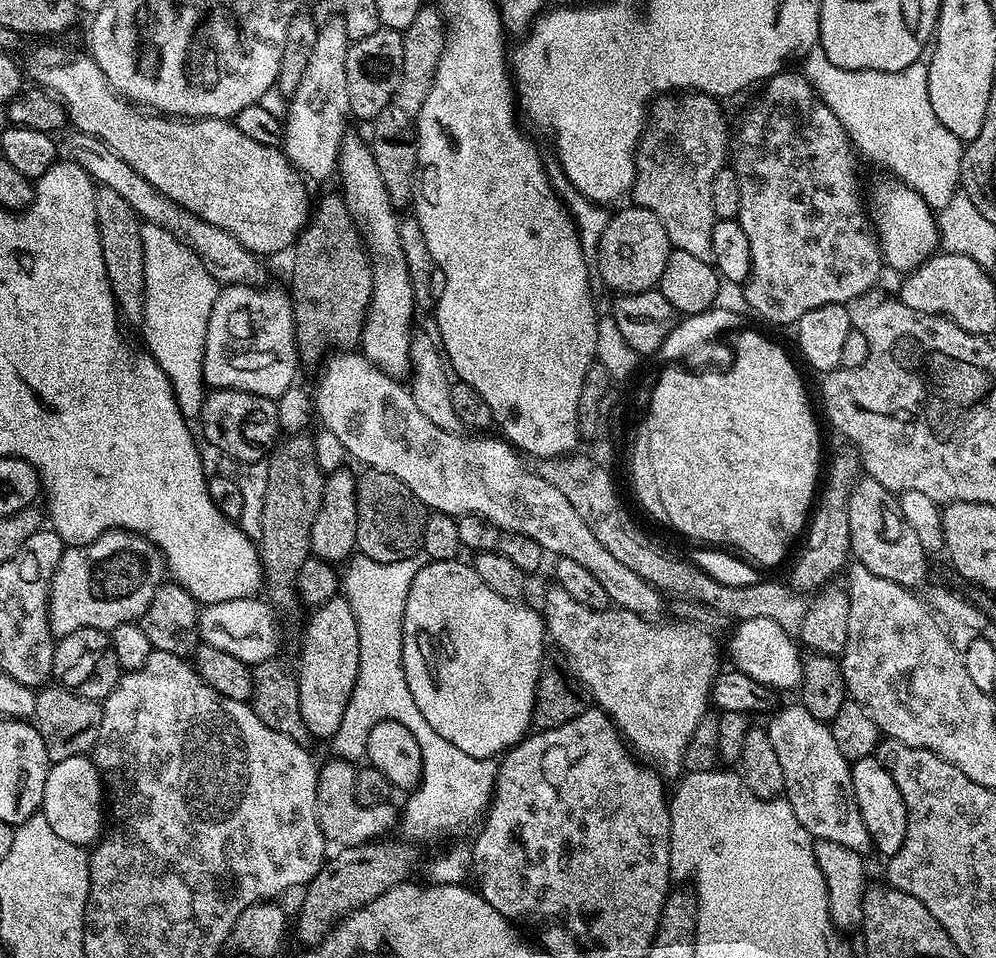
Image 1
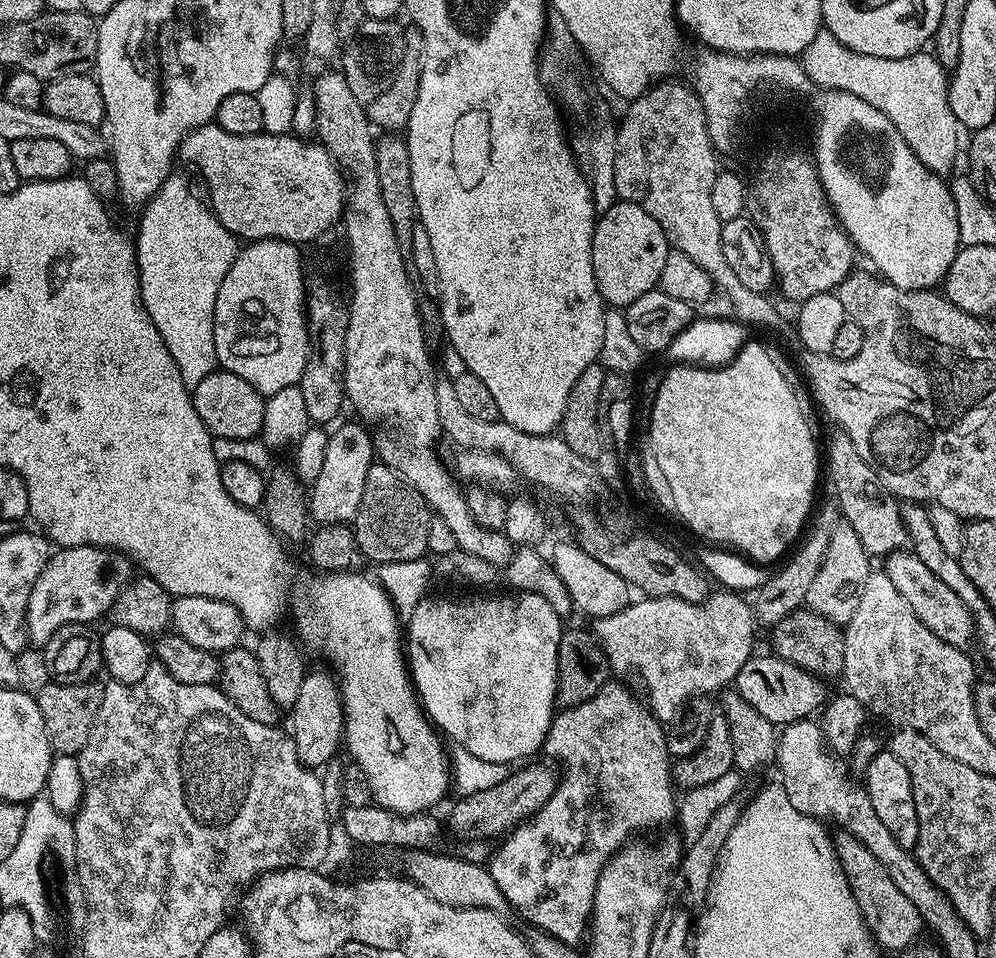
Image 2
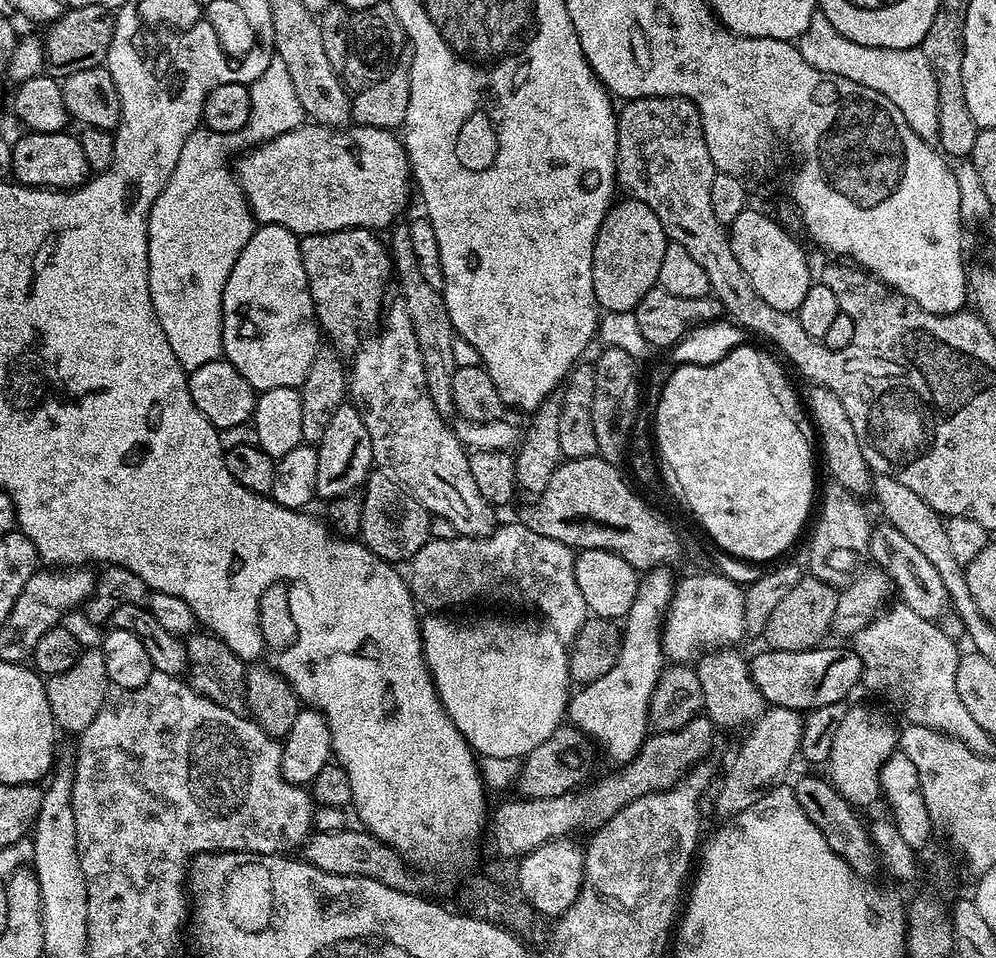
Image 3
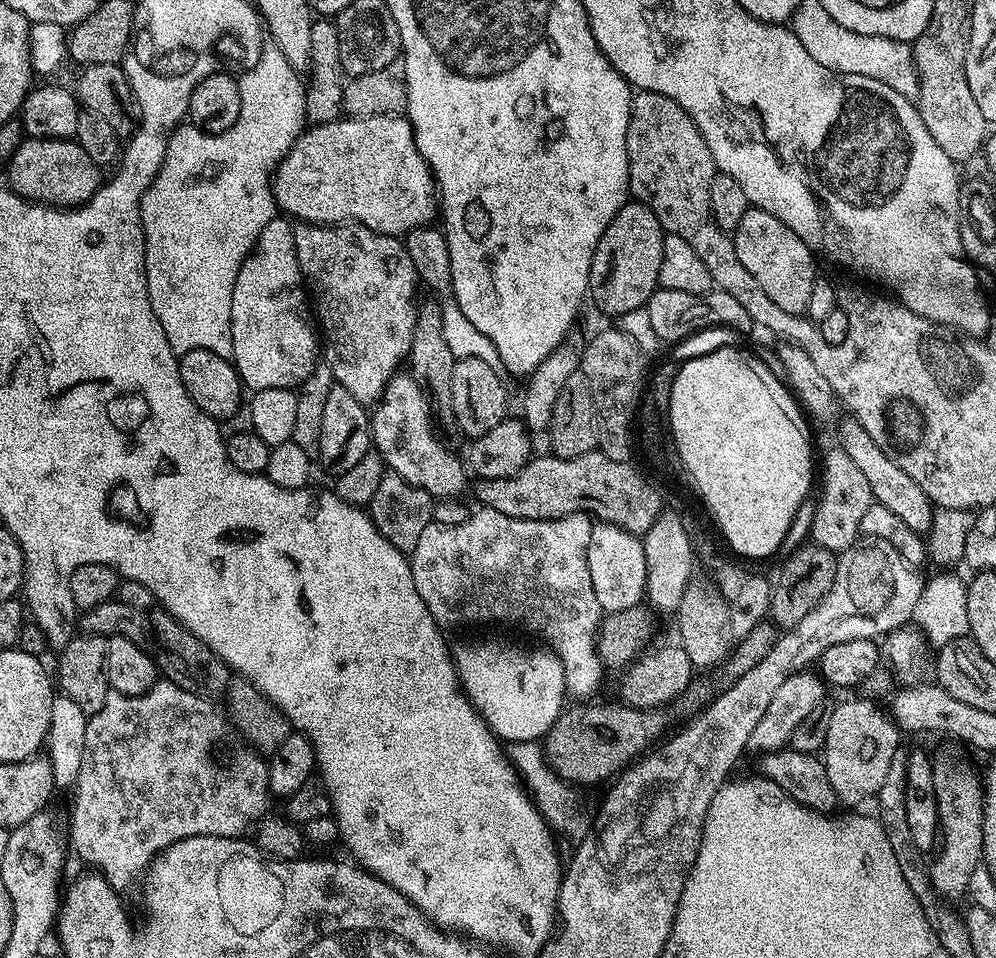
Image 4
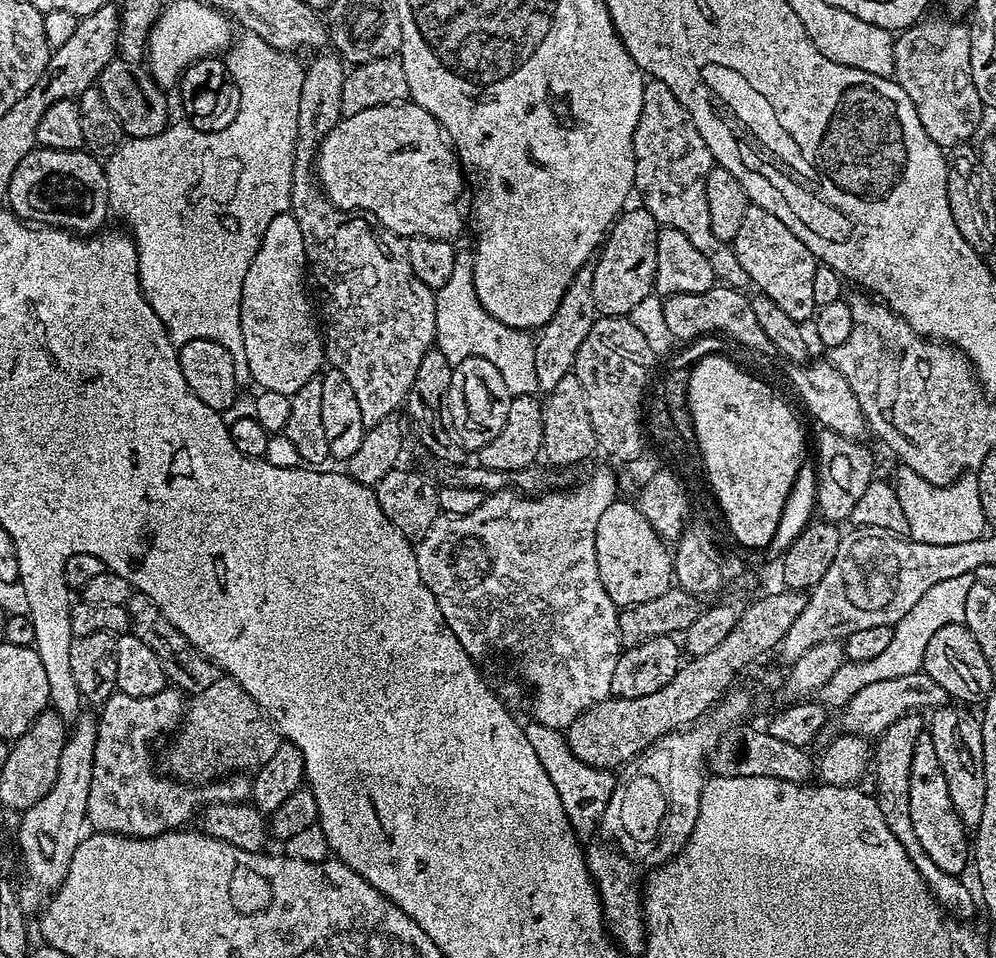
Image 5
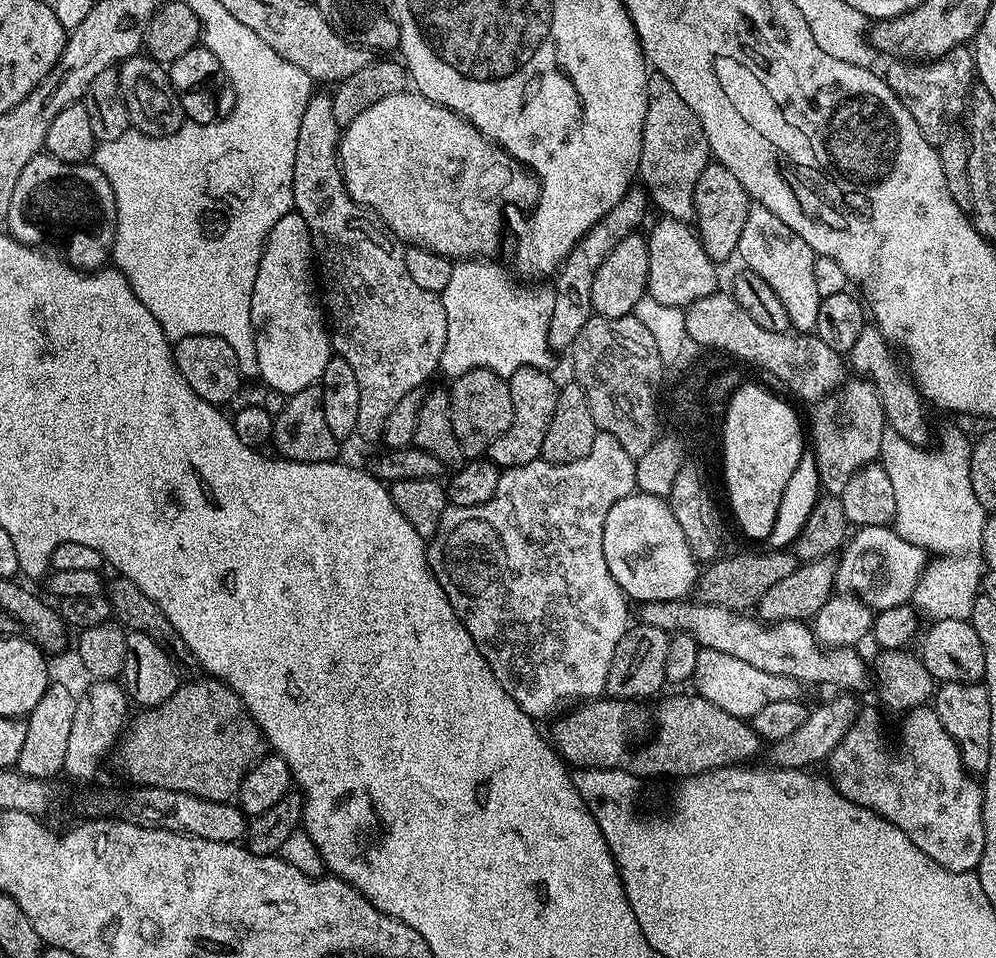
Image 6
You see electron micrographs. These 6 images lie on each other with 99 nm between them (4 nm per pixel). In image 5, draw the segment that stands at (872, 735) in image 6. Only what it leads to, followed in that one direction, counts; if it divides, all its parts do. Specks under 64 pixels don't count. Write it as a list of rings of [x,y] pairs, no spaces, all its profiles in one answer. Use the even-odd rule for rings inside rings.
[[[928,734],[920,735],[914,748],[910,768],[910,817],[927,857],[946,874],[959,877],[970,864],[970,836],[950,802],[946,774],[942,774],[938,754],[934,754],[934,742]]]

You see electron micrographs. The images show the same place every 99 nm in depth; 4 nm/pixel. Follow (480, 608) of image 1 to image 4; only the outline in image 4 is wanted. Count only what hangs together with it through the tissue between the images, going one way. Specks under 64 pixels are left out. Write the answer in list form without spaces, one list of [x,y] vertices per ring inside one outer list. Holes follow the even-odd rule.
[[[504,644],[501,648],[460,648],[454,652],[456,674],[460,677],[464,695],[475,706],[477,714],[488,723],[490,731],[509,745],[527,740],[539,741],[566,707],[564,667],[551,650],[539,647],[515,648],[512,644]]]

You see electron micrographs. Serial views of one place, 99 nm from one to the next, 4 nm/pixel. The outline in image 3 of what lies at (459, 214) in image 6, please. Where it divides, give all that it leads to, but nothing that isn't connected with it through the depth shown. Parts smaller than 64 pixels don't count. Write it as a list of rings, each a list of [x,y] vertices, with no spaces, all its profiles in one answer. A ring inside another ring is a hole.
[[[305,122],[292,132],[245,151],[235,161],[234,176],[260,224],[286,226],[286,230],[301,238],[343,228],[391,229],[403,217],[400,215],[408,204],[408,195],[414,192],[408,151],[401,137],[387,128],[345,126],[333,130],[323,124]]]

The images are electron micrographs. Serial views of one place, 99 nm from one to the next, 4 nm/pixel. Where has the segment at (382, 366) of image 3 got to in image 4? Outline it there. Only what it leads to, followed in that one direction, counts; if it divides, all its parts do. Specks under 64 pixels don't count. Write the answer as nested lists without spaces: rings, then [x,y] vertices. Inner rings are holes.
[[[401,370],[390,378],[371,409],[370,427],[375,451],[379,452],[391,471],[406,478],[406,482],[426,490],[434,498],[456,498],[461,495],[460,491],[469,476],[465,461],[461,457],[459,460],[436,437],[437,429],[434,427],[432,410],[428,407],[428,398],[411,371]]]

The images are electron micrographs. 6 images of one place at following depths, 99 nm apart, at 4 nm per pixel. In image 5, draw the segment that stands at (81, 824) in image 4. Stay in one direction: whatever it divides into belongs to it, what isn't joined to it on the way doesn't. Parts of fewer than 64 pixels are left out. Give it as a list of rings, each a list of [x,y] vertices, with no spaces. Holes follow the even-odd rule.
[[[165,686],[158,694],[150,694],[150,698],[130,698],[130,694],[115,691],[99,705],[98,740],[94,742],[90,796],[86,798],[87,823],[95,831],[137,836],[139,840],[161,836],[163,832],[183,829],[203,804],[239,804],[251,797],[252,781],[244,774],[225,776],[199,788],[181,784],[152,769],[152,740],[158,739],[160,732],[172,734],[179,729],[185,703],[185,693]]]

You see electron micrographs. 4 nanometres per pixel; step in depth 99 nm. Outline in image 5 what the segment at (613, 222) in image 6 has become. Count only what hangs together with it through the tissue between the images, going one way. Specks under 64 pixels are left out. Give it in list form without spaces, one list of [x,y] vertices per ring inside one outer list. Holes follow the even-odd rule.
[[[585,266],[576,271],[570,286],[566,286],[566,294],[562,294],[562,302],[558,302],[558,310],[550,314],[550,322],[543,324],[535,337],[534,370],[538,374],[537,389],[547,390],[558,386],[562,378],[569,376],[576,367],[578,350],[586,334],[590,334],[590,326],[594,326],[597,319],[592,269]]]

